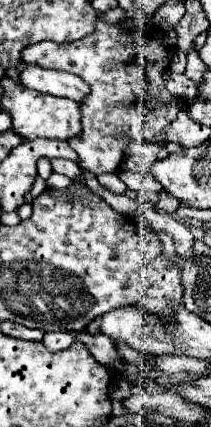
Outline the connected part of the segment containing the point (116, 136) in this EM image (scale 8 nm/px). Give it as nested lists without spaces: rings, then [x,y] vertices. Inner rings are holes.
[[[97,17],[91,35],[65,45],[51,41],[35,43],[23,51],[21,61],[79,75],[89,85],[89,95],[79,101],[81,133],[75,139],[69,139],[69,145],[79,157],[79,167],[93,175],[101,175],[117,173],[123,153],[129,149],[131,137],[135,135],[143,135],[147,141],[163,145],[163,131],[167,131],[171,119],[175,119],[179,111],[187,109],[187,103],[165,103],[157,97],[149,97],[149,89],[159,93],[165,89],[163,77],[165,71],[169,71],[173,53],[175,47],[161,41],[151,23],[131,29],[125,19],[105,23]],[[143,35],[147,35],[147,43],[139,45]]]

